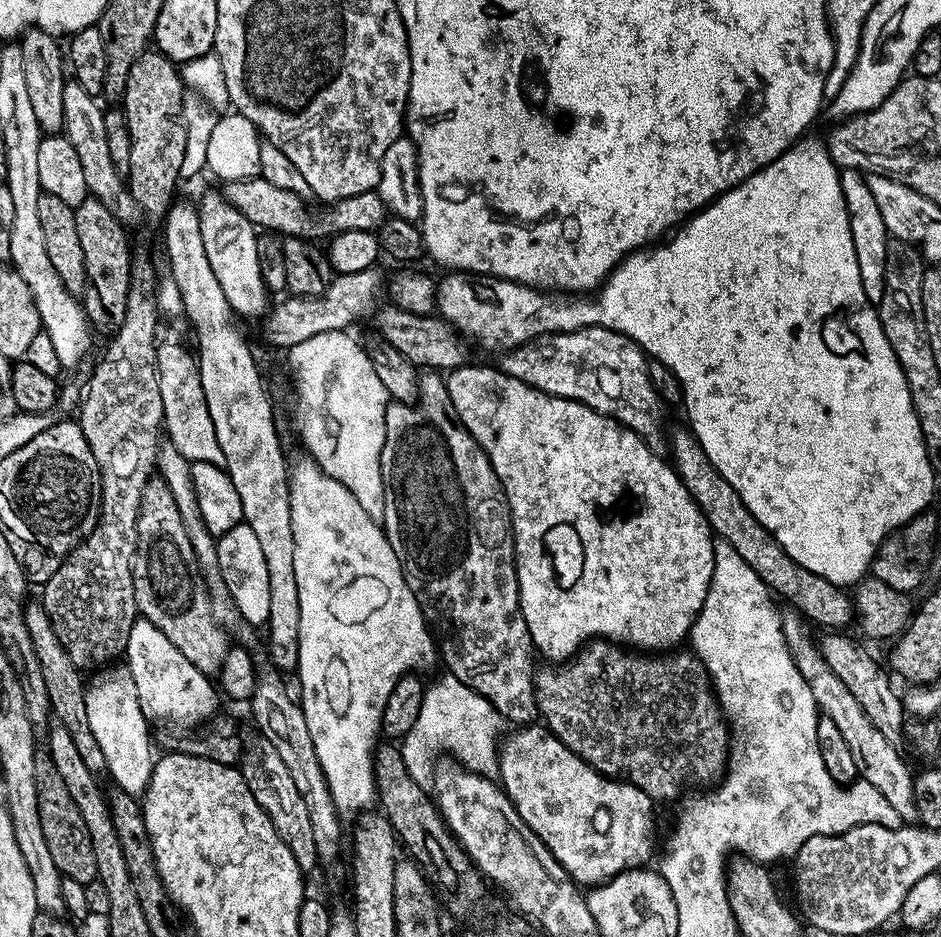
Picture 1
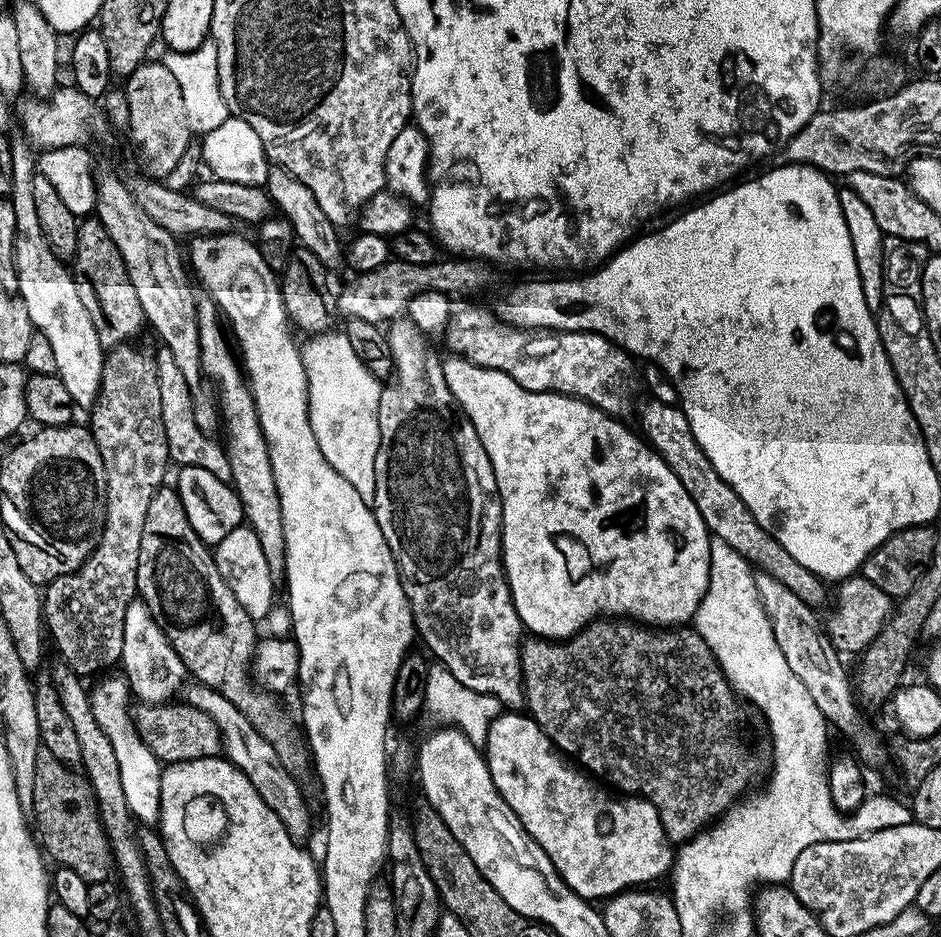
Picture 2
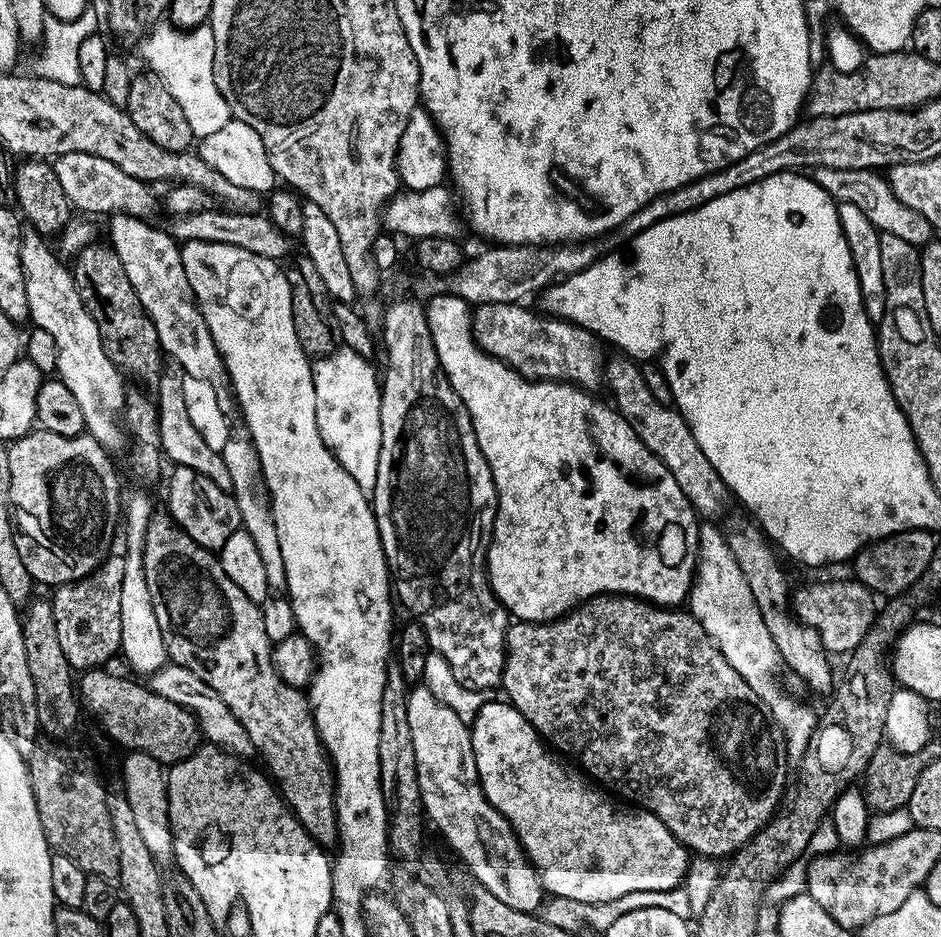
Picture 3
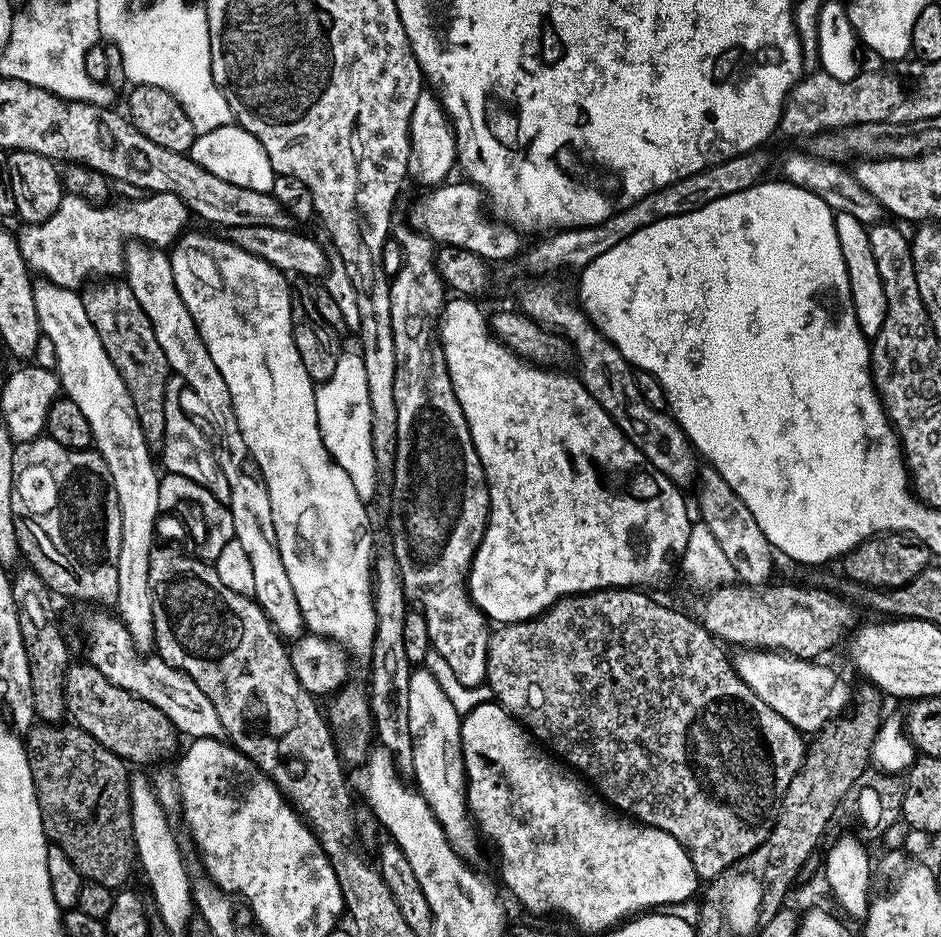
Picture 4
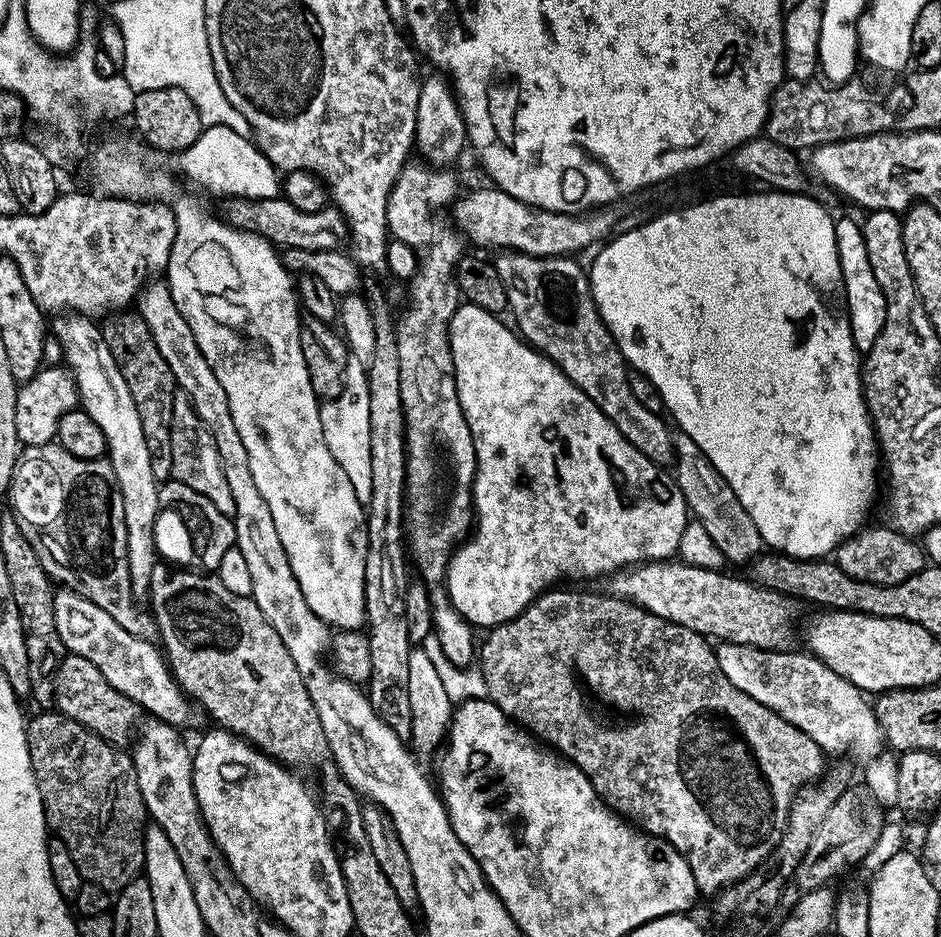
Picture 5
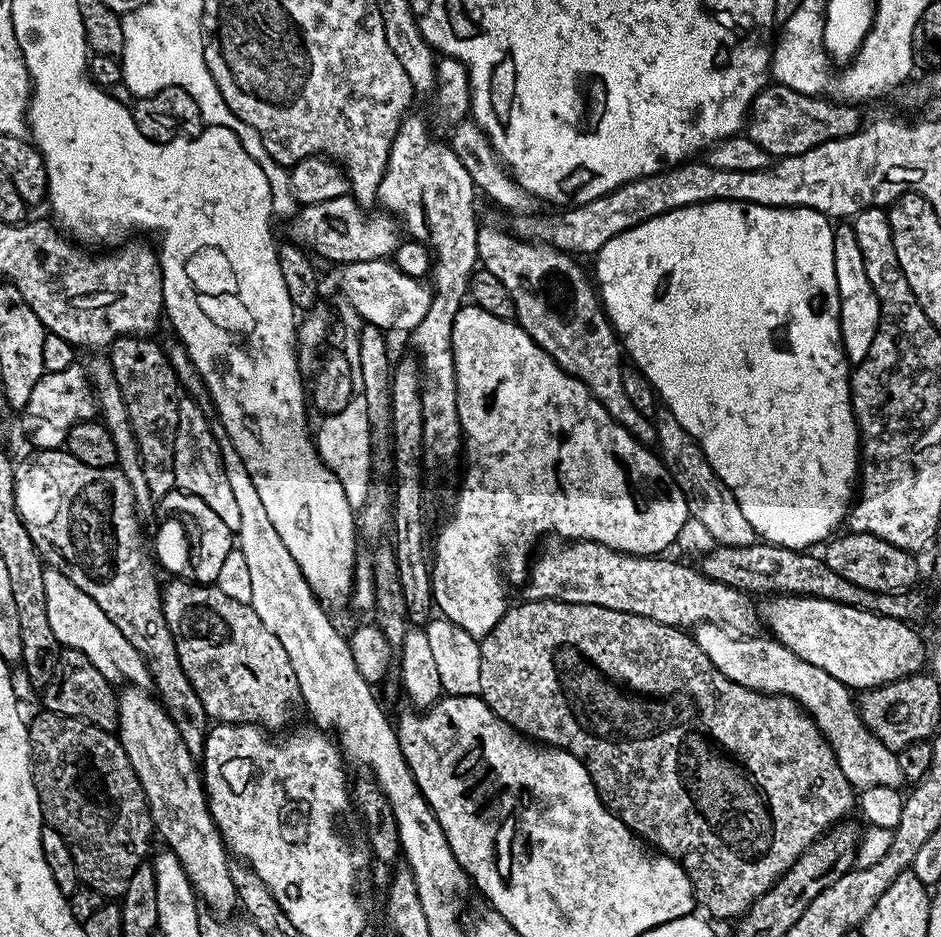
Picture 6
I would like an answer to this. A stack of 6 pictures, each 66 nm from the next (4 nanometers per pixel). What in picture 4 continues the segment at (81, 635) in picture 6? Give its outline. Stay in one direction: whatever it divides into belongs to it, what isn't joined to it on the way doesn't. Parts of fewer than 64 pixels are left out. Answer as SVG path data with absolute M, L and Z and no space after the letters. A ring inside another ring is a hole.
M96 611L98 612L88 614L84 618L85 622L92 627L88 632L87 663L97 667L114 685L160 707L168 719L172 720L173 726L177 730L182 730L184 736L186 734L188 738L219 737L222 729L216 704L210 702L210 698L206 698L202 690L198 690L196 683L188 679L184 672L167 664L162 657L145 654L137 648L126 626L115 615L107 616L104 613L107 611Z

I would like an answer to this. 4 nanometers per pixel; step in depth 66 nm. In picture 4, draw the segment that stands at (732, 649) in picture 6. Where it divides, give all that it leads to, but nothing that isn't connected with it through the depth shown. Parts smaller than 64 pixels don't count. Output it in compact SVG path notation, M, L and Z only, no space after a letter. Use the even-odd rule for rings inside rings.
M775 650L741 652L744 653L740 657L735 657L734 667L742 682L746 682L746 686L754 690L754 694L758 694L758 698L762 698L770 710L782 714L782 718L786 718L786 722L790 722L801 733L819 732L849 707L850 688L848 692L847 682L839 680L835 670L821 662L801 660L799 656L789 656Z

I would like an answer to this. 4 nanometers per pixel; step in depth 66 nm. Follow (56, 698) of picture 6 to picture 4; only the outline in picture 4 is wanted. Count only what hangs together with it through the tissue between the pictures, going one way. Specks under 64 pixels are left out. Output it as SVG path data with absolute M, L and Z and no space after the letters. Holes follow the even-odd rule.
M71 663L65 678L65 700L69 719L125 763L150 764L178 746L178 730L160 707L114 685L93 664Z

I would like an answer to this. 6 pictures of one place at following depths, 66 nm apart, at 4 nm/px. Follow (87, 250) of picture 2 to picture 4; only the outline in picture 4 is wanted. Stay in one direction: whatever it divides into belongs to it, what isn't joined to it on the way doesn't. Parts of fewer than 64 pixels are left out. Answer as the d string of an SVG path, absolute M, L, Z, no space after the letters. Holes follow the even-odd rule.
M106 280L97 284L100 285L87 285L81 291L86 314L94 330L98 330L98 338L102 338L102 346L106 346L110 362L114 362L114 370L122 374L122 382L126 382L126 390L130 390L130 398L134 402L136 417L142 426L142 434L148 443L149 452L163 453L166 434L164 399L170 379L166 354L162 354L158 338L154 338L154 326L150 326L150 318L146 318L146 310L142 310L132 288L122 280Z

